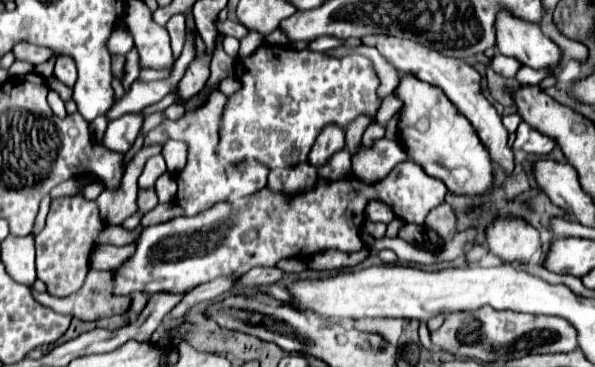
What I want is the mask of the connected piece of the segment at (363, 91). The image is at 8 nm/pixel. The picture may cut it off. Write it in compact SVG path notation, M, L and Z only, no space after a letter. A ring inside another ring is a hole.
M267 43L247 57L237 57L235 77L241 83L241 89L227 97L219 129L221 139L217 145L217 155L233 165L251 157L269 169L297 167L299 163L307 161L313 141L327 125L339 125L341 129L347 129L359 115L375 117L381 107L381 97L377 95L379 77L371 61L357 53L339 59L309 49L293 49Z

